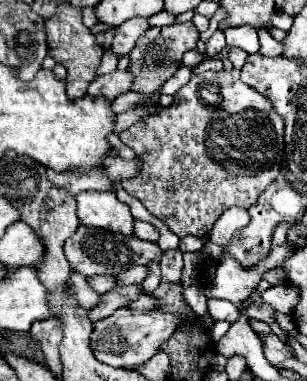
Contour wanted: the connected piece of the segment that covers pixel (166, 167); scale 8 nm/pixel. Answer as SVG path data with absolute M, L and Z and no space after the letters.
M228 71L200 73L192 75L190 83L174 95L174 103L168 109L140 119L122 131L120 139L142 159L140 173L122 181L126 193L140 199L144 207L162 219L178 237L204 237L226 209L252 207L260 193L278 177L284 153L284 119L264 95L236 81Z

